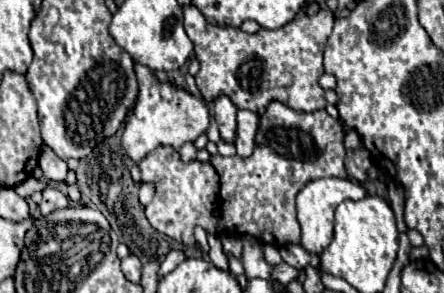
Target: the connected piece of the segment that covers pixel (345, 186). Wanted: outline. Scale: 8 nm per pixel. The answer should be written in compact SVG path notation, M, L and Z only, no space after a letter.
M328 177L328 179L314 179L310 183L304 185L304 189L296 195L296 211L298 211L298 223L302 229L302 237L300 237L300 247L306 249L308 253L320 255L328 243L332 241L332 231L334 231L334 211L336 207L346 201L358 201L366 197L366 189L352 179L336 179L336 177Z

